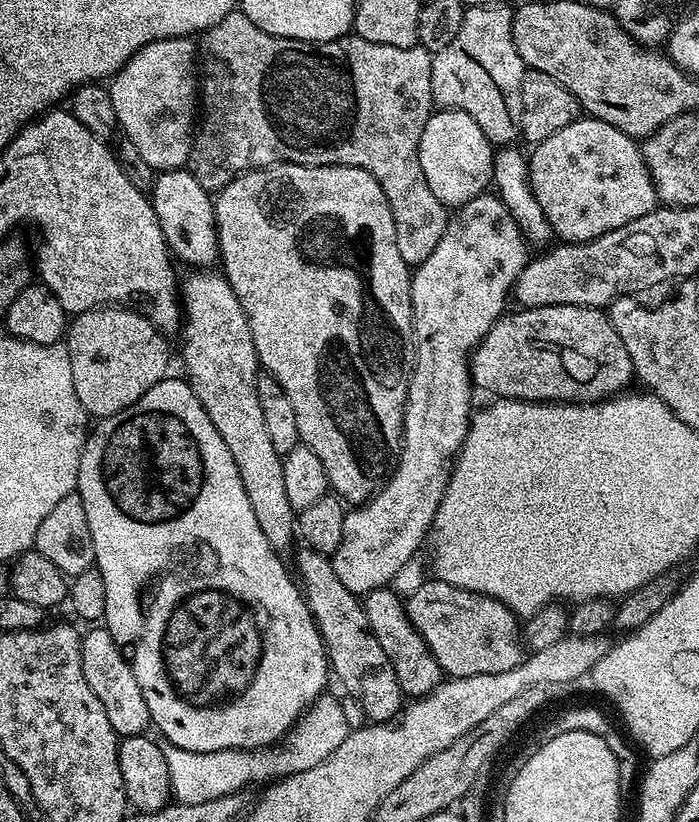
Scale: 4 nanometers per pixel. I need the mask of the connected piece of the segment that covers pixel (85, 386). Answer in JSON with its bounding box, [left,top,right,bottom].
[66,306,169,419]

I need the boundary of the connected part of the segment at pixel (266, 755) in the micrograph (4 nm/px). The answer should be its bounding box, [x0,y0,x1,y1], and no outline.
[159,739,292,804]

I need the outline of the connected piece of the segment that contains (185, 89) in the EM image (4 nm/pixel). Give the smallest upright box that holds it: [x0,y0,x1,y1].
[108,37,198,172]

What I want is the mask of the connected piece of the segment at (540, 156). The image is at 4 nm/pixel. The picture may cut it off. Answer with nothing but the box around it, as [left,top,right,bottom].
[528,118,658,244]

